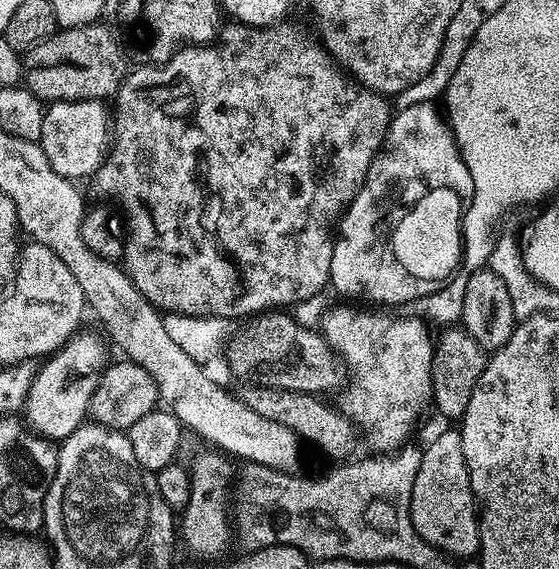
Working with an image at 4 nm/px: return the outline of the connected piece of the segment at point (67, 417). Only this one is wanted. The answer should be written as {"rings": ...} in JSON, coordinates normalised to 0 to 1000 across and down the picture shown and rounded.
{"rings":[[[147,580],[143,585],[132,589],[129,596],[118,601],[116,608],[107,610],[97,622],[86,626],[84,634],[72,640],[66,659],[59,666],[59,675],[54,677],[52,694],[45,701],[45,710],[41,717],[41,736],[43,742],[48,745],[50,756],[63,764],[72,766],[75,772],[86,772],[89,775],[113,775],[122,764],[125,764],[127,761],[134,761],[134,754],[138,750],[143,750],[147,743],[154,742],[156,731],[161,728],[163,722],[163,701],[161,696],[156,692],[156,680],[152,687],[152,673],[148,668],[145,668],[145,664],[148,664],[152,659],[152,666],[156,671],[159,671],[159,677],[172,675],[177,663],[188,657],[188,647],[193,645],[199,636],[199,626],[195,626],[195,617],[199,619],[197,605],[190,601],[186,594],[182,594],[184,598],[181,598],[177,591],[165,589],[165,585],[159,582],[150,582],[152,580]]]}

